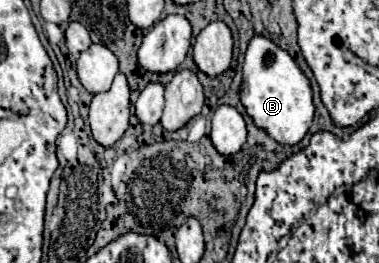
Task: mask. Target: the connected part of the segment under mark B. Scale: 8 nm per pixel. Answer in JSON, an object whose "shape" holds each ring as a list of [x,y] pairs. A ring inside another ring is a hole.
{"shape":[[[254,36],[248,44],[240,102],[244,104],[246,114],[252,118],[256,128],[264,130],[282,146],[294,146],[302,142],[314,118],[312,88],[308,78],[302,74],[288,52],[282,52],[282,48],[278,48],[272,40],[266,40],[264,36]]]}

